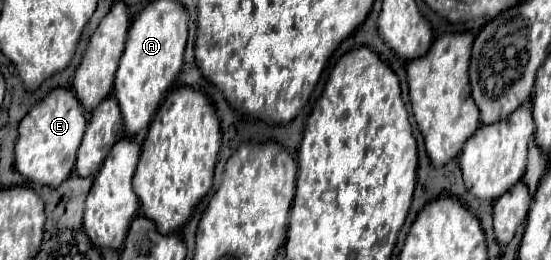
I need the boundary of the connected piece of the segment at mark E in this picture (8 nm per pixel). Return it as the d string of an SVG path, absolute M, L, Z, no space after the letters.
M54 87L20 121L18 127L20 135L16 141L18 173L34 183L58 187L74 169L76 151L80 147L84 129L86 129L86 117L76 95L66 87Z

